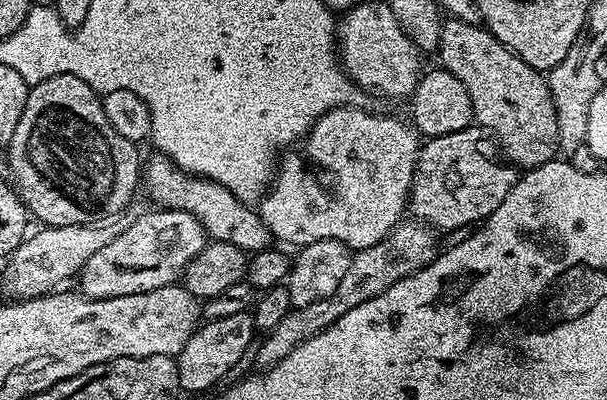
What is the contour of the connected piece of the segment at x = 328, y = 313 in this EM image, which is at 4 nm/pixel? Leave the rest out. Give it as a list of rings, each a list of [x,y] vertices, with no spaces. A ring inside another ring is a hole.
[[[401,222],[378,244],[355,251],[351,258],[350,267],[347,268],[338,288],[335,289],[331,297],[289,310],[286,316],[272,330],[267,331],[263,337],[265,340],[256,354],[262,364],[261,367],[267,368],[276,365],[278,360],[284,359],[298,344],[317,334],[318,331],[324,330],[339,316],[345,315],[358,304],[380,295],[388,290],[390,284],[420,271],[422,267],[428,266],[435,260],[438,253],[437,231],[423,223],[413,223]]]

